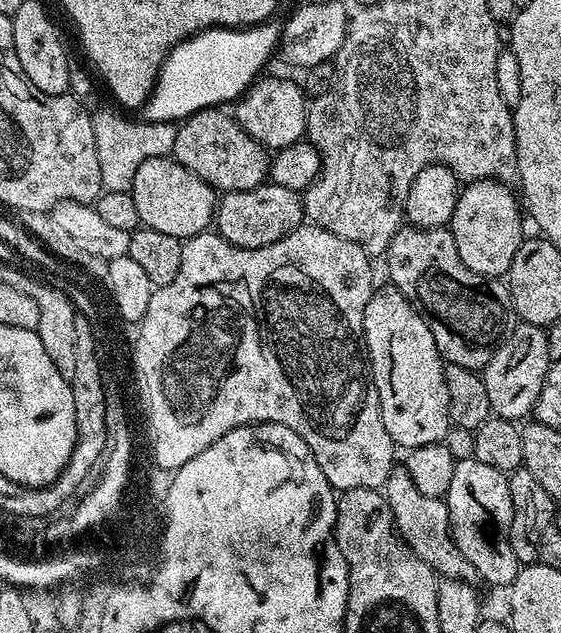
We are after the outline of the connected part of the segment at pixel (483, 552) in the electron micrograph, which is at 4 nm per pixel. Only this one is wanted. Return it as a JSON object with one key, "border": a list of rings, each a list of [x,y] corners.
{"border":[[[475,457],[458,461],[455,476],[451,476],[447,501],[453,539],[471,568],[475,568],[478,579],[502,588],[512,586],[519,563],[515,551],[511,549],[513,501],[507,475]]]}

